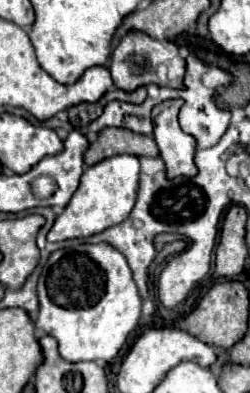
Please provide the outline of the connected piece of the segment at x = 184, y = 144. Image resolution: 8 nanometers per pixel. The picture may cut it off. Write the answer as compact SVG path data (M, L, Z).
M179 99L159 103L151 117L155 127L155 143L159 145L159 157L165 161L167 177L195 177L197 167L193 163L195 153L195 139L179 127L177 113L181 105Z

